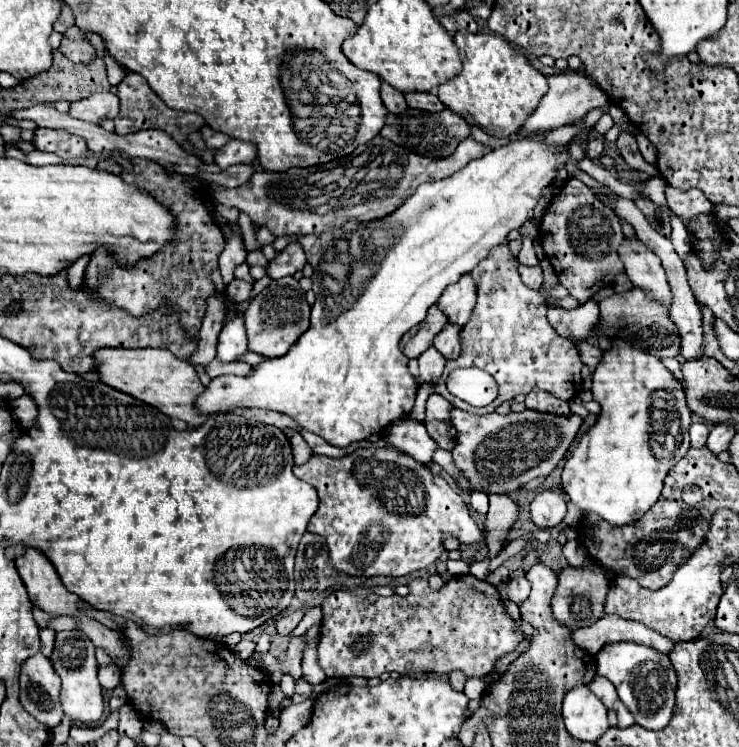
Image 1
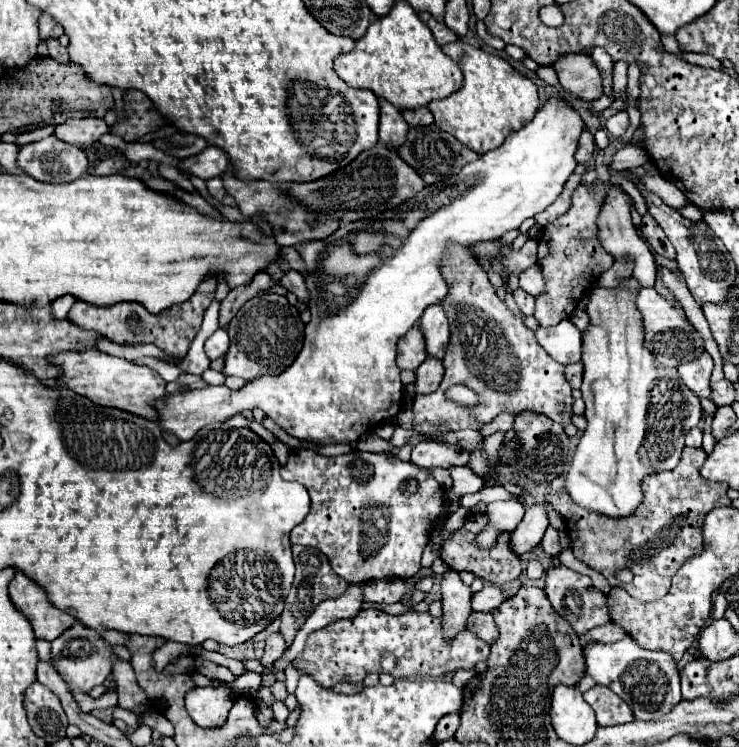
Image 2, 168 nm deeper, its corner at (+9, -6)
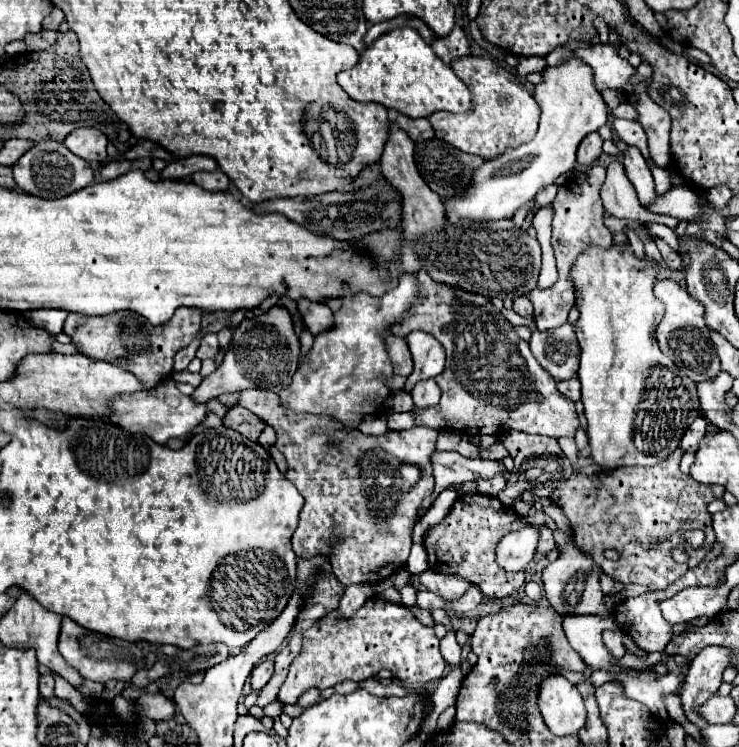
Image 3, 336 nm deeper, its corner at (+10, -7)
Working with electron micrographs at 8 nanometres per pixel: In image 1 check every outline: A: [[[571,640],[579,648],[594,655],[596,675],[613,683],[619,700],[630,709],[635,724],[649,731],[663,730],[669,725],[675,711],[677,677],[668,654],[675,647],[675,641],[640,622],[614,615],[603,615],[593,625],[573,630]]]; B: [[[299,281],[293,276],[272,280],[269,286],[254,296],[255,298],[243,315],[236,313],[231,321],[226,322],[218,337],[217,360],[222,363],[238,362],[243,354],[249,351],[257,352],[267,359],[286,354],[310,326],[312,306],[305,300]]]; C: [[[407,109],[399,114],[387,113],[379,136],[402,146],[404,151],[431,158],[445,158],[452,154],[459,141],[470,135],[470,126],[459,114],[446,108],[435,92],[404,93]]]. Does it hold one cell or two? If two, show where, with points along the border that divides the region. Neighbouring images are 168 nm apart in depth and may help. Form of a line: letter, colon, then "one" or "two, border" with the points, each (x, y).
A: two, border (594, 655), (607, 643), (617, 641), (637, 642), (667, 655)
B: two, border (242, 315), (247, 345), (250, 350)
C: two, border (408, 107), (427, 111), (438, 111), (445, 108)

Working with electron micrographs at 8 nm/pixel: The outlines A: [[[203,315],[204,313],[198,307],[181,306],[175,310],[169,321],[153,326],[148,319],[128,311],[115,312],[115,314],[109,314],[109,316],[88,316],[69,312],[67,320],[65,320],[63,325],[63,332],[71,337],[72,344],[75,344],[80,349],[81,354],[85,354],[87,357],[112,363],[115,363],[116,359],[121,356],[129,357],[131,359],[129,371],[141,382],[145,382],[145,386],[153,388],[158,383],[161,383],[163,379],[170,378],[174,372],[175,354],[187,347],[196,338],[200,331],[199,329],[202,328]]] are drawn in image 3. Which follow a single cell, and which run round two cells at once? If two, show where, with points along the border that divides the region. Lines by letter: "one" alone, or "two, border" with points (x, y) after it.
A: one

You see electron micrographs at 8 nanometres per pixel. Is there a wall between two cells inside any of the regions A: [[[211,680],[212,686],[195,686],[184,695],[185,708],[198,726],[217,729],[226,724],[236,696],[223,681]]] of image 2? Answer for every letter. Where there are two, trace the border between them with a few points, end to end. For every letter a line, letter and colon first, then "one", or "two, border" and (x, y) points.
A: one

